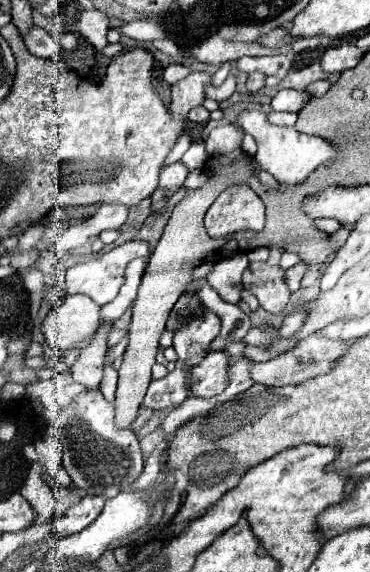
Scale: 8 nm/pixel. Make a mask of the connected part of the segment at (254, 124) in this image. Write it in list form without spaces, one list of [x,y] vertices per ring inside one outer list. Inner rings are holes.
[[[260,109],[242,113],[238,117],[236,125],[240,125],[244,129],[244,133],[248,133],[256,139],[256,143],[258,143],[258,151],[256,151],[258,167],[268,171],[278,183],[284,183],[284,185],[290,185],[290,187],[292,187],[292,183],[300,181],[300,177],[292,179],[292,173],[312,173],[314,169],[318,169],[322,165],[328,165],[338,157],[336,147],[330,145],[326,139],[298,133],[294,127],[274,125],[274,123],[268,121],[266,113],[260,111]]]

